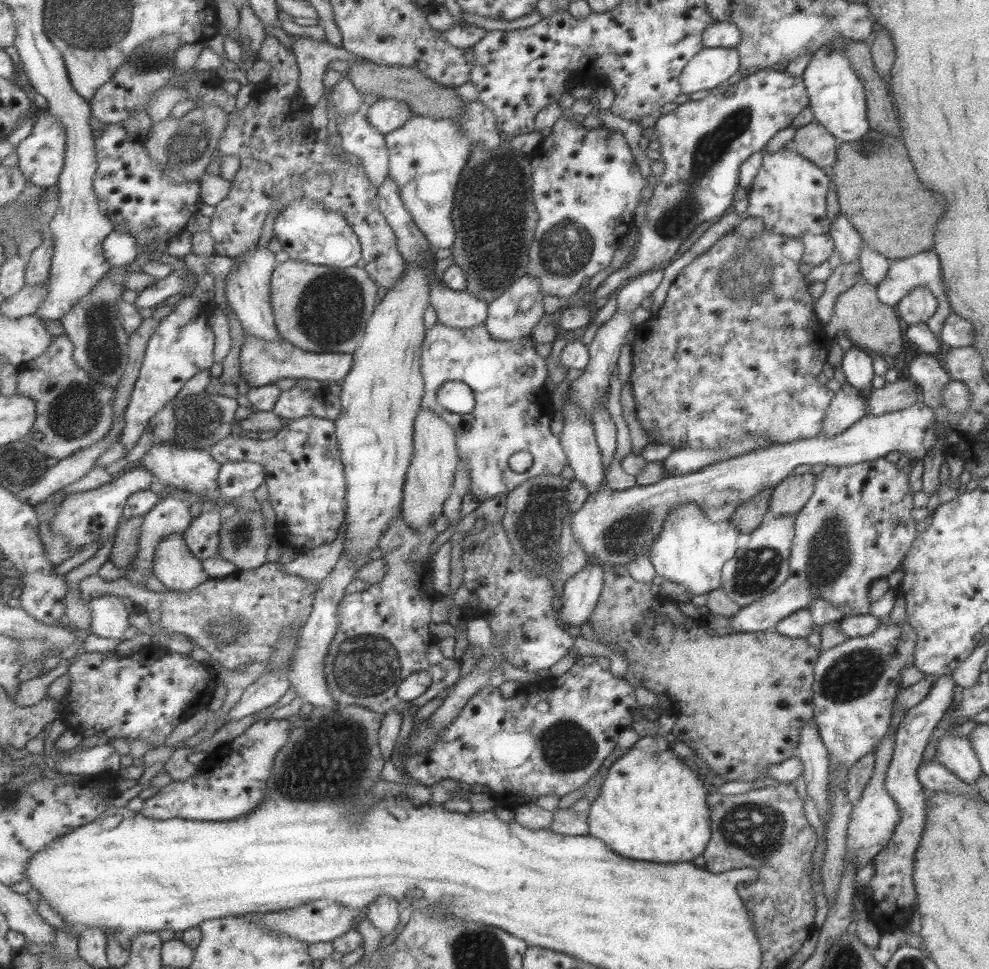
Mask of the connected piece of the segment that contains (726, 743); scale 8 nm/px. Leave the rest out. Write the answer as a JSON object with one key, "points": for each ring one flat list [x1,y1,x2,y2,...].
{"points":[[607,564,604,566,604,583,597,604,593,607,592,613,586,618,586,623,591,626,594,638,613,650,622,654,627,662,627,667,623,678,631,683,636,689,647,690,655,694,665,694,670,699,670,706,667,710,671,715,675,715,675,723,668,736,677,742,684,743,692,752,705,764,707,774,711,776,721,776,725,782,742,781,750,782,765,777,765,770,771,765,779,764,787,758,794,757,799,744,800,726,812,719,813,709,811,702,811,681,813,678,813,665,817,660,820,651,809,645,805,638,789,638,781,636,777,631,761,632,740,632,727,633,725,636,709,634,706,628,699,626,698,614,686,616,677,607,676,602,651,592,650,584,637,582,626,569,626,565]]}

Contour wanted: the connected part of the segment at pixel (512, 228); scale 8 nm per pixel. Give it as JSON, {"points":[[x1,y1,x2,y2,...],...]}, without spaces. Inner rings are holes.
{"points":[[506,137,494,149,481,143,475,145,461,173,452,214,457,226,453,259,467,272,467,291,489,304,506,294,527,273,531,245,540,221,534,203,533,173,532,155,514,148]]}

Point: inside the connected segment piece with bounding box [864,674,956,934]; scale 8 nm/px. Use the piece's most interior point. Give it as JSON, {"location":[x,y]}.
{"location":[891,902]}

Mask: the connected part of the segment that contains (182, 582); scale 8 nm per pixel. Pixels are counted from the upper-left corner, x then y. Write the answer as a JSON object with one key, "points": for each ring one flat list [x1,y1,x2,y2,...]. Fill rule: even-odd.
{"points":[[183,533,170,534,159,542,154,557,154,574,169,589,184,593,210,579,203,570,201,559,189,550]]}

